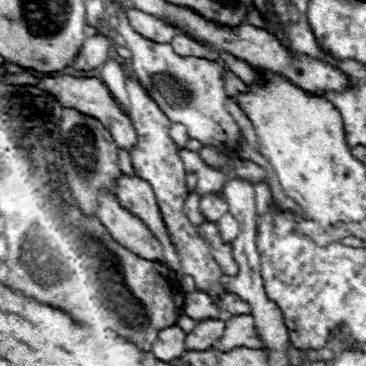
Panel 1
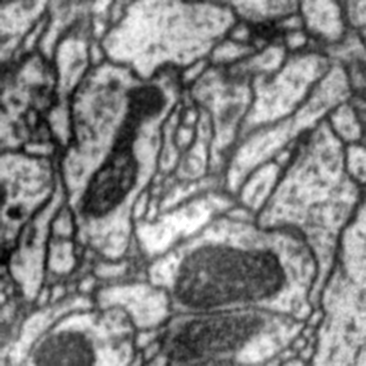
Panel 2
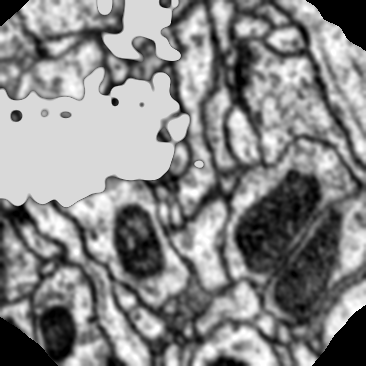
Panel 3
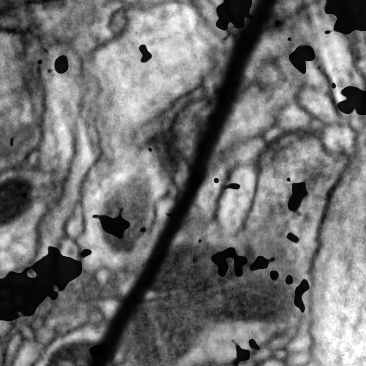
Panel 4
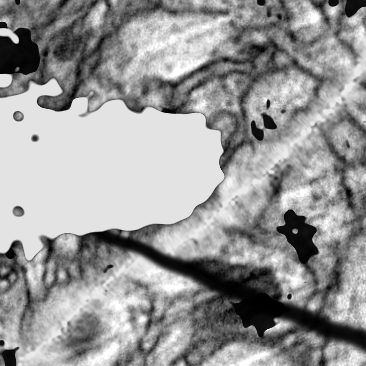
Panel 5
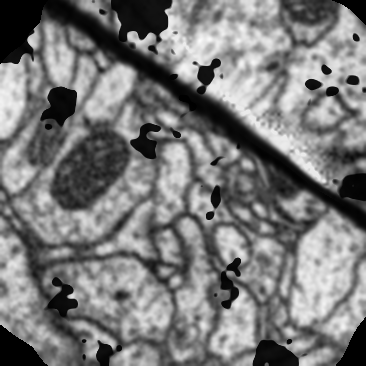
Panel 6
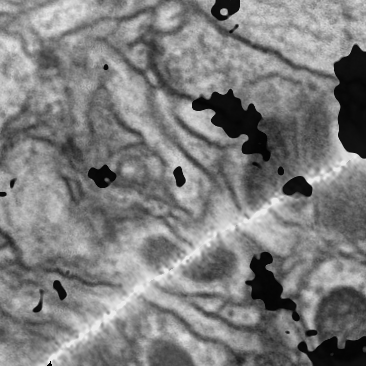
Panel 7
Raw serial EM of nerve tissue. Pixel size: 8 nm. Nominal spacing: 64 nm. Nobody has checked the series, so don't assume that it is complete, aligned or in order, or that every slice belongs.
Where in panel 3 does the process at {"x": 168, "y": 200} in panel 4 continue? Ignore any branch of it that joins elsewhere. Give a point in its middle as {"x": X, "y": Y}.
{"x": 201, "y": 242}

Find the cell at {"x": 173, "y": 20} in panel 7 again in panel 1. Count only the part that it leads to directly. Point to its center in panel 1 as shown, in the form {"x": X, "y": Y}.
{"x": 169, "y": 345}

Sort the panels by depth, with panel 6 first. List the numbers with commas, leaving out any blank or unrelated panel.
6, 5, 2, 3, 7, 4, 1

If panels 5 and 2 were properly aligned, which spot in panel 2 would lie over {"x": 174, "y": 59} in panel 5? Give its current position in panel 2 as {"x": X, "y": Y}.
{"x": 184, "y": 43}

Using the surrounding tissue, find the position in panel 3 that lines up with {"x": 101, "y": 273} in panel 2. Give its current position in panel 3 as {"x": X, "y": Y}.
{"x": 189, "y": 305}

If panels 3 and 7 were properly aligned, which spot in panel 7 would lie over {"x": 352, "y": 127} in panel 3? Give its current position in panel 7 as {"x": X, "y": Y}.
{"x": 280, "y": 46}

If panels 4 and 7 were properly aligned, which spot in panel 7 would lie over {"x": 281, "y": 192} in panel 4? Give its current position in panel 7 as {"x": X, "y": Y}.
{"x": 212, "y": 78}

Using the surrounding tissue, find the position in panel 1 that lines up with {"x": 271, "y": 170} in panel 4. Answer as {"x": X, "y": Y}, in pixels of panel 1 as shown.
{"x": 151, "y": 275}

